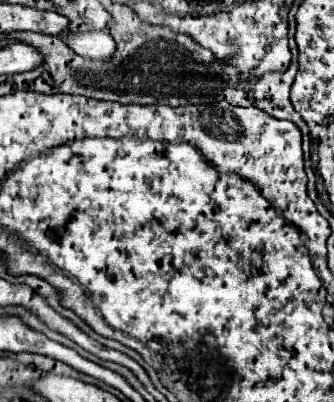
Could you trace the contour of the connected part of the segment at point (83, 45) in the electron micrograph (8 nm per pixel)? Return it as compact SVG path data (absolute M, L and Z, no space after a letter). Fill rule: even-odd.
M92 30L92 32L62 32L60 34L68 46L84 56L84 58L90 58L90 60L100 60L100 62L110 62L110 58L114 56L114 50L116 50L116 42L114 38L108 34L108 32L98 32L98 30Z

